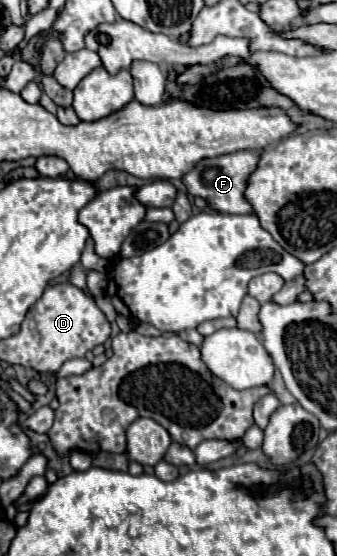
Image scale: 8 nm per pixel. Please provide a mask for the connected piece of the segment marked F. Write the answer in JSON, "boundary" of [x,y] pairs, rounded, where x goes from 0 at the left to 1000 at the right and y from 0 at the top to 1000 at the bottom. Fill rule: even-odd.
{"boundary":[[[688,273],[671,281],[641,281],[623,288],[593,288],[576,306],[564,306],[540,324],[570,353],[593,353],[617,363],[617,371],[641,381],[671,385],[754,385],[742,367],[730,367],[724,342],[730,324],[742,320],[742,309],[766,299],[772,273]]]}

